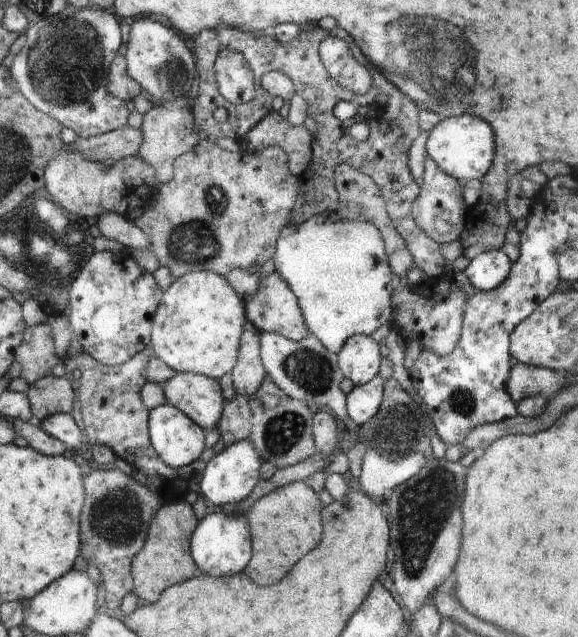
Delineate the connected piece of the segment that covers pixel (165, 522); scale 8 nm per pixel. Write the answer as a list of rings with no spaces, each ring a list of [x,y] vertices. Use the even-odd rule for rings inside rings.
[[[164,503],[151,522],[149,538],[146,538],[143,548],[133,559],[133,593],[147,602],[156,603],[167,588],[185,582],[199,573],[198,565],[190,553],[190,538],[199,524],[201,523],[197,522],[189,504]]]

